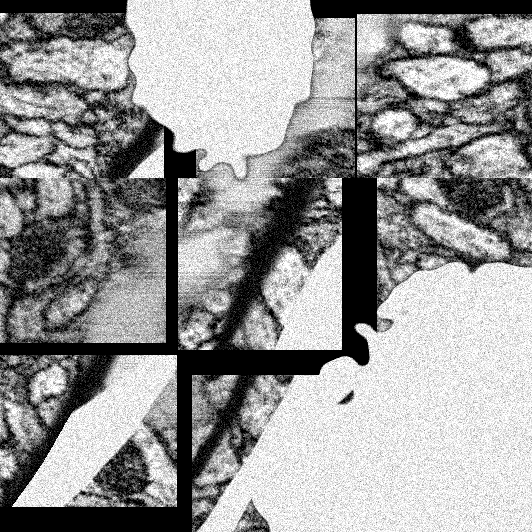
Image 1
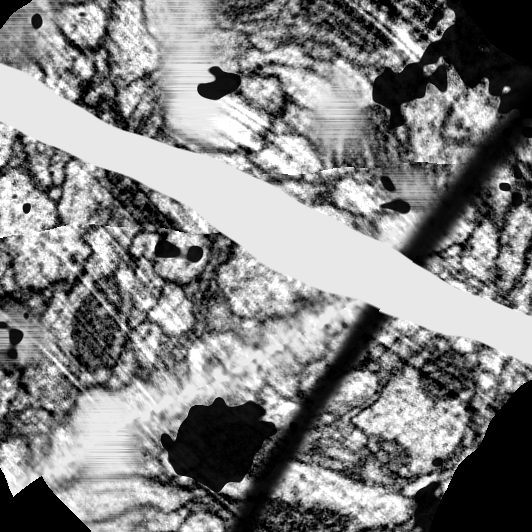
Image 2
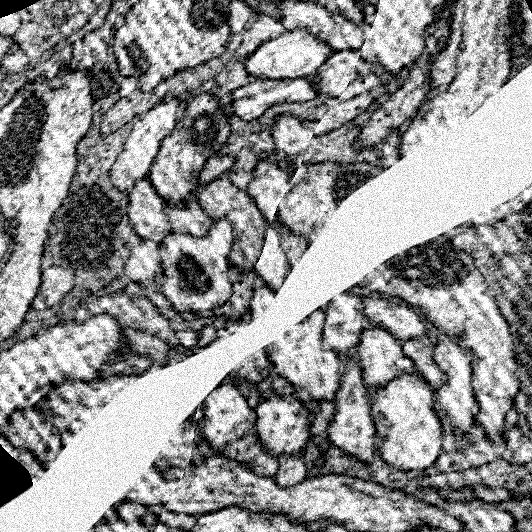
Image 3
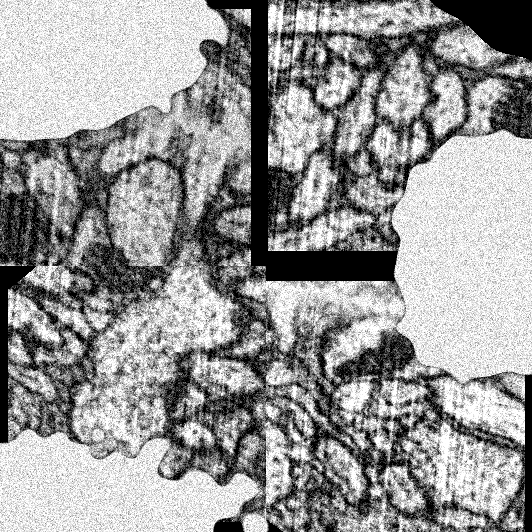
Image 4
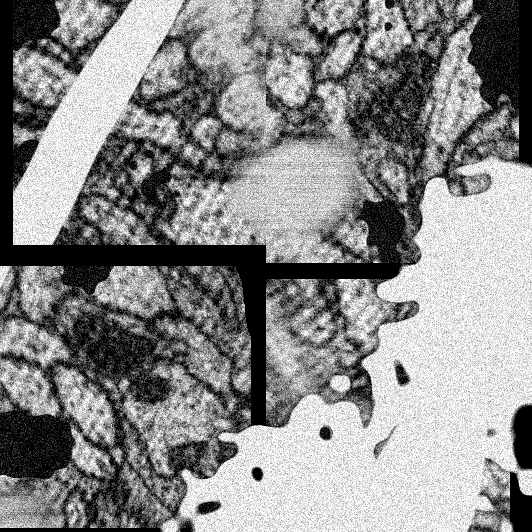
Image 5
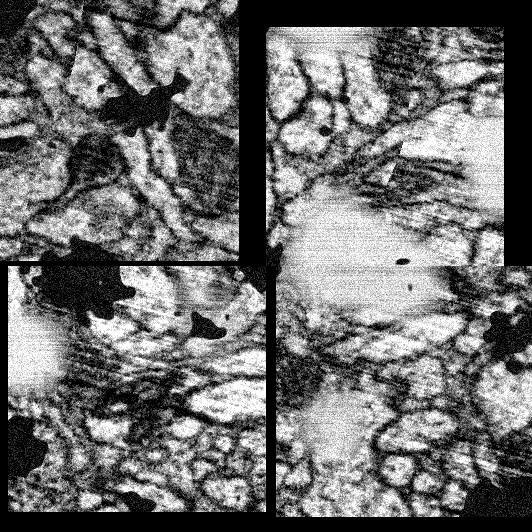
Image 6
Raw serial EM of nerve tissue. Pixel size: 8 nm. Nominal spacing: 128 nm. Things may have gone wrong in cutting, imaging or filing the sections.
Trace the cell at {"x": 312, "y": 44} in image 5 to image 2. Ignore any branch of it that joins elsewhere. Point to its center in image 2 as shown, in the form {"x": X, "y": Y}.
{"x": 281, "y": 375}

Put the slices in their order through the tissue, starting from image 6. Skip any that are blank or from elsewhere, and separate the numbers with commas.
6, 4, 5, 3, 2, 1

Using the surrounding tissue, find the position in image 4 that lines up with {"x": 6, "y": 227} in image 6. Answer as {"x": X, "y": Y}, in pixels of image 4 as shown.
{"x": 465, "y": 492}

